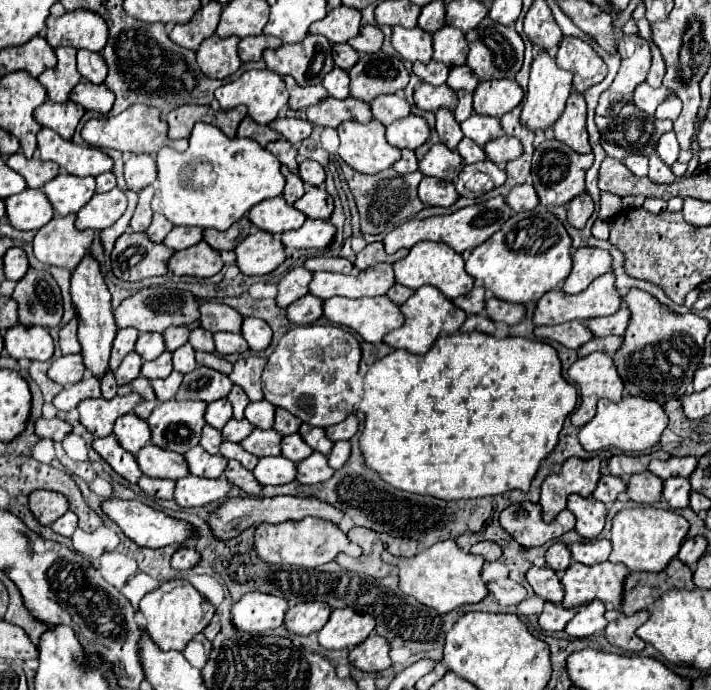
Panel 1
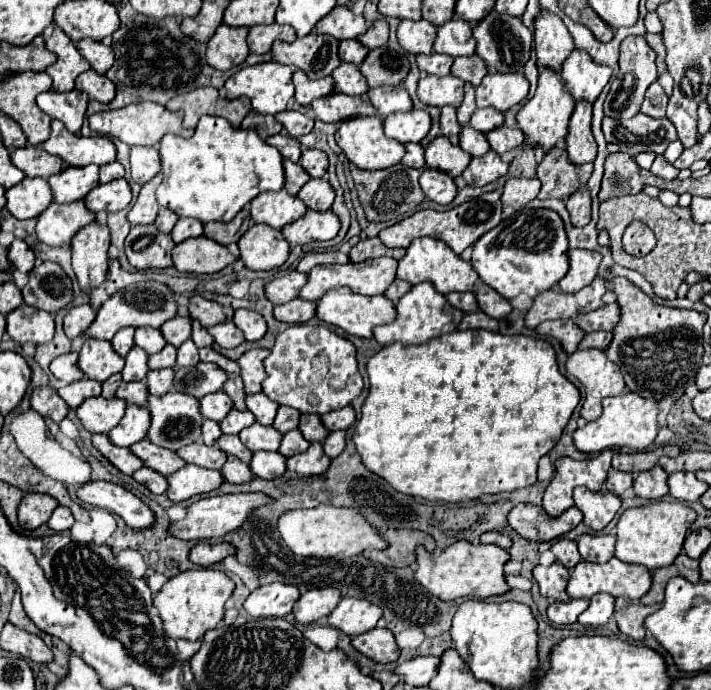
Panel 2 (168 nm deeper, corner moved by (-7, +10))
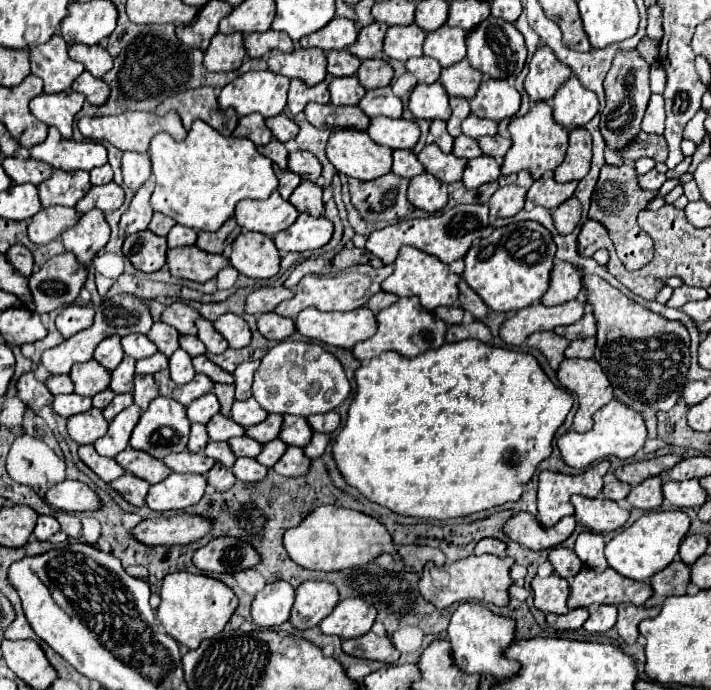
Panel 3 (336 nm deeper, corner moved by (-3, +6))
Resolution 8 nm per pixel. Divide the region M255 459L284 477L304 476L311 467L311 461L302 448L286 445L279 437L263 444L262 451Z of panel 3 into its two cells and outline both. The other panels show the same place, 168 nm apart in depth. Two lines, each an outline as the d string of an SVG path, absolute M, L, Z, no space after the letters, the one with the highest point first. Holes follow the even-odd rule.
M278 437L267 444L263 444L262 451L255 459L259 464L266 466L266 468L273 468L278 459L281 458L281 454L284 454L286 450L287 445Z
M287 445L287 450L274 464L274 471L284 477L304 476L311 467L311 461L304 455L302 448Z

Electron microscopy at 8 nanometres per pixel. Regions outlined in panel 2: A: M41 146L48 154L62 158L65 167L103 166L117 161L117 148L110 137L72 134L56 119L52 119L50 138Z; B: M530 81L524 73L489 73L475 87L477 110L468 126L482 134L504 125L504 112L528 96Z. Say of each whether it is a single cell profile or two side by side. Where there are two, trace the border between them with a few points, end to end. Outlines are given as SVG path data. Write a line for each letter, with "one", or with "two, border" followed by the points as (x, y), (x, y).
A: one
B: two, border (477, 108), (491, 106), (503, 113)

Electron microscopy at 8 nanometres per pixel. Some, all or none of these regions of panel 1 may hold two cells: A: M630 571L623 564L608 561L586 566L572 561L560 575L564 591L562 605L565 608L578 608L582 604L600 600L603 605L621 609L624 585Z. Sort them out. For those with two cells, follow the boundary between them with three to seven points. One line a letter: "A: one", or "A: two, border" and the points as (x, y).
A: one

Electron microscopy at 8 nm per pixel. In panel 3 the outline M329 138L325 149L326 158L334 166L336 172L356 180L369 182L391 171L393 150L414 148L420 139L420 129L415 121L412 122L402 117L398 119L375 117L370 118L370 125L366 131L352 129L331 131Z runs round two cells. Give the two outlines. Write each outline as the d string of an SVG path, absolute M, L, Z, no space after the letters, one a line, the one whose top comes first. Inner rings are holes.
M388 117L370 118L370 125L368 125L366 133L376 144L387 146L392 151L412 149L420 139L420 129L416 122L402 117L398 119Z
M331 131L329 138L326 158L338 174L369 182L391 171L393 151L376 144L366 131Z

